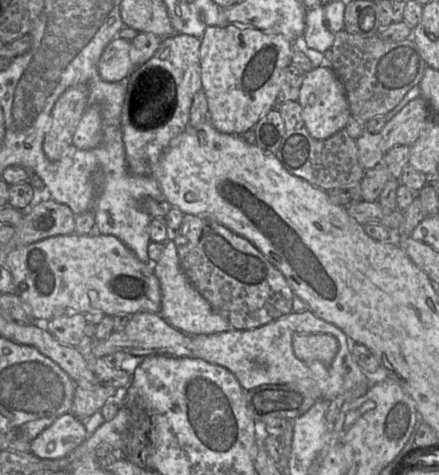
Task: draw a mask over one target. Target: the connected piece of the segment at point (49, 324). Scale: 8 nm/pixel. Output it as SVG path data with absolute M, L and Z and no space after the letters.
M83 313L60 315L49 321L35 319L30 325L47 330L59 342L71 347L80 347L94 339L85 336L88 322Z

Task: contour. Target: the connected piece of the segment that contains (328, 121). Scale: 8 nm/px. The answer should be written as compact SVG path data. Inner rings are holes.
M316 67L305 74L297 101L302 107L305 126L315 139L329 138L343 129L351 116L343 86L330 67Z

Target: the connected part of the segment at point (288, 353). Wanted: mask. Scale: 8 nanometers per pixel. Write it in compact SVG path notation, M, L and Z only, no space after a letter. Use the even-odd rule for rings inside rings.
M312 311L291 312L260 327L215 334L191 335L192 357L223 366L237 378L246 391L262 385L285 384L294 381L312 381L320 399L331 401L345 391L360 385L371 385L369 375L356 363L349 348L349 338L336 325L327 322ZM295 334L330 334L338 342L338 350L332 362L326 366L320 361L305 362L298 359L292 348Z

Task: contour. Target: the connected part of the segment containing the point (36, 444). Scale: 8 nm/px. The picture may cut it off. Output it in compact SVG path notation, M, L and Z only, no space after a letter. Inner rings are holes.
M72 413L63 414L30 443L30 452L41 459L60 459L78 447L88 436L81 420Z

